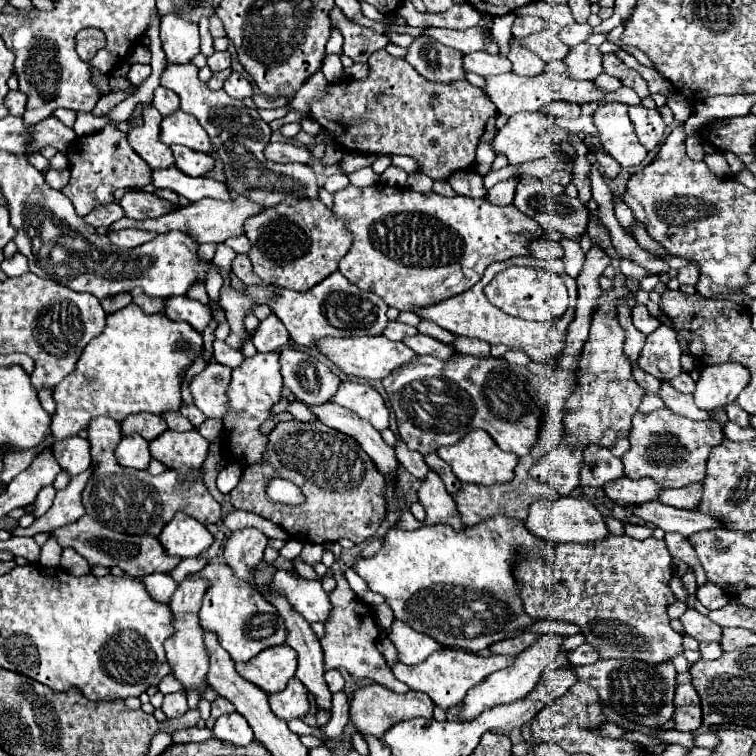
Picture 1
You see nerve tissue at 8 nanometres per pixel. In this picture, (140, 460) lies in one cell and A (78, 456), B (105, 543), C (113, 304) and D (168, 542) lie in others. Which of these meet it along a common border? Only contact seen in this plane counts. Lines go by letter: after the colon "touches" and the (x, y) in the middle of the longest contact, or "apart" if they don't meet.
A: apart
B: apart
C: apart
D: apart

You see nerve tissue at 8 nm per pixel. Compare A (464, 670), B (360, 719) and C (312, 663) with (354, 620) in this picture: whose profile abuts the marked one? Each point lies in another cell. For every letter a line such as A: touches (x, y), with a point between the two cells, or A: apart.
A: touches (399, 680)
B: touches (391, 689)
C: touches (322, 655)

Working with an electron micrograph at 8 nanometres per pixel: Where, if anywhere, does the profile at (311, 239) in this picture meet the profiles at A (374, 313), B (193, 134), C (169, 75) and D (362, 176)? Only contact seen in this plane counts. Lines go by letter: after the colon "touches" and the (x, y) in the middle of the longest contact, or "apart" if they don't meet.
A: touches (312, 286)
B: apart
C: touches (290, 197)
D: apart

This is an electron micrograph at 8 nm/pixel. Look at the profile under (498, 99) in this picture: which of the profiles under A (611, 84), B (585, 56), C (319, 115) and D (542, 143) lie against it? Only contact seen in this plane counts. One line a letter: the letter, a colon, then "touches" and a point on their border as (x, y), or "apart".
A: touches (600, 87)
B: touches (579, 78)
C: touches (492, 102)
D: touches (524, 111)

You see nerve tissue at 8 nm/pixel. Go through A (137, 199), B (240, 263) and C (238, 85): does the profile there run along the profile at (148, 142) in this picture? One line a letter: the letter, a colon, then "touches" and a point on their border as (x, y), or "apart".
A: apart
B: apart
C: apart

